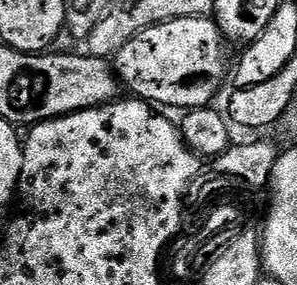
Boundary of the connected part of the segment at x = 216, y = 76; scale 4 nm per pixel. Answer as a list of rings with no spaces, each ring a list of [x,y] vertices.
[[[185,16],[184,18],[176,18],[175,20],[166,20],[162,24],[154,24],[151,28],[145,28],[137,32],[131,40],[129,40],[122,49],[113,57],[112,67],[121,83],[131,88],[133,95],[139,100],[145,100],[154,106],[162,106],[158,104],[167,104],[170,108],[182,108],[181,110],[189,110],[192,108],[204,108],[215,103],[214,95],[222,88],[222,83],[227,83],[228,70],[226,74],[226,47],[227,41],[224,39],[221,28],[213,19],[204,16]]]

